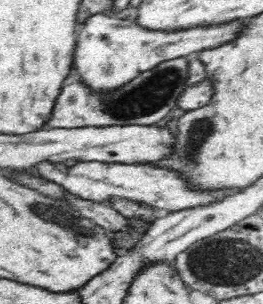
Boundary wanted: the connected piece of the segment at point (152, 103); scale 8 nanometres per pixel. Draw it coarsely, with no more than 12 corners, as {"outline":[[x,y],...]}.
{"outline":[[188,60],[109,94],[63,85],[42,126],[151,126],[177,107]]}

